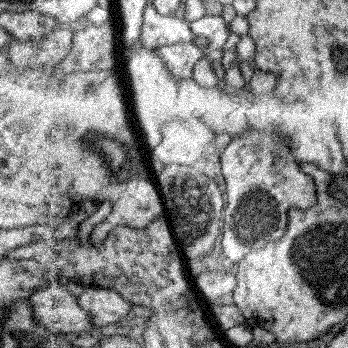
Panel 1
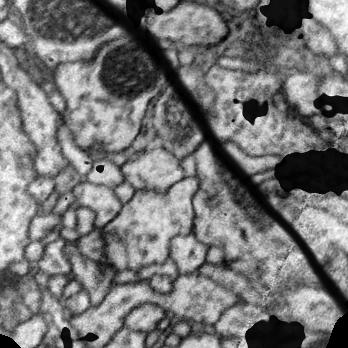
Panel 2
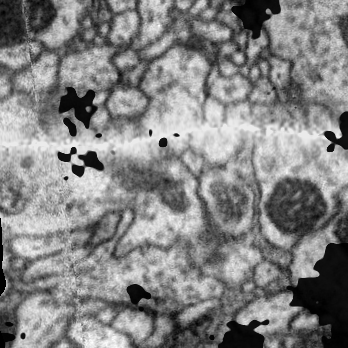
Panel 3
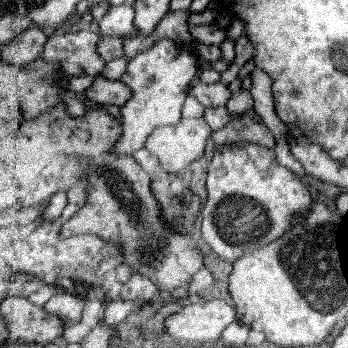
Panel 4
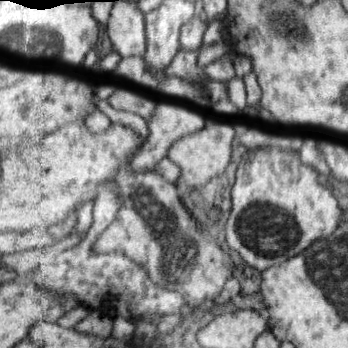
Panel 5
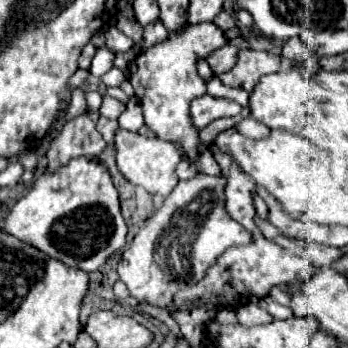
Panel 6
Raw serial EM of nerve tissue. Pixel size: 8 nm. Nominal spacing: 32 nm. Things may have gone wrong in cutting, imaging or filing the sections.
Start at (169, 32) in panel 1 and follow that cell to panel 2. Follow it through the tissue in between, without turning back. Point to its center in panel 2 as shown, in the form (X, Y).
(98, 280)

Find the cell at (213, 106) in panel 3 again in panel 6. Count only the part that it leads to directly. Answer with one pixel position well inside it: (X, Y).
(132, 120)

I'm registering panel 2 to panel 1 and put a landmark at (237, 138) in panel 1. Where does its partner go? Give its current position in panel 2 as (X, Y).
(106, 154)

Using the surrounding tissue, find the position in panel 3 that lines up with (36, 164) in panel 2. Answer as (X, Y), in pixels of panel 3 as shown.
(300, 84)

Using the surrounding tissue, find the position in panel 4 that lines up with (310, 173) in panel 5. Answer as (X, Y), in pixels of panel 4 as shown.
(284, 172)

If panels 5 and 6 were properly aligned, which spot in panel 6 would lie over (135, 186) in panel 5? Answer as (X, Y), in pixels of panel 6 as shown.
(213, 185)

